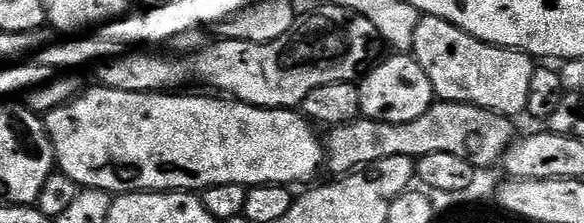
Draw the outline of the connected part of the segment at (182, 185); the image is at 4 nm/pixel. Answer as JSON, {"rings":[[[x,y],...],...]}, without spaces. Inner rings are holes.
{"rings":[[[92,85],[92,90],[84,89],[82,93],[71,99],[66,106],[58,106],[46,111],[45,125],[47,135],[55,149],[55,160],[58,173],[69,176],[80,188],[88,190],[106,190],[112,196],[121,194],[134,194],[136,192],[202,192],[217,184],[241,184],[248,188],[253,186],[286,186],[294,187],[294,182],[307,182],[319,166],[325,162],[325,146],[315,135],[316,127],[302,113],[294,109],[266,110],[263,106],[250,106],[227,96],[211,96],[215,98],[198,98],[195,94],[187,92],[152,92],[138,94],[137,92],[121,92],[111,90],[108,86]]]}

